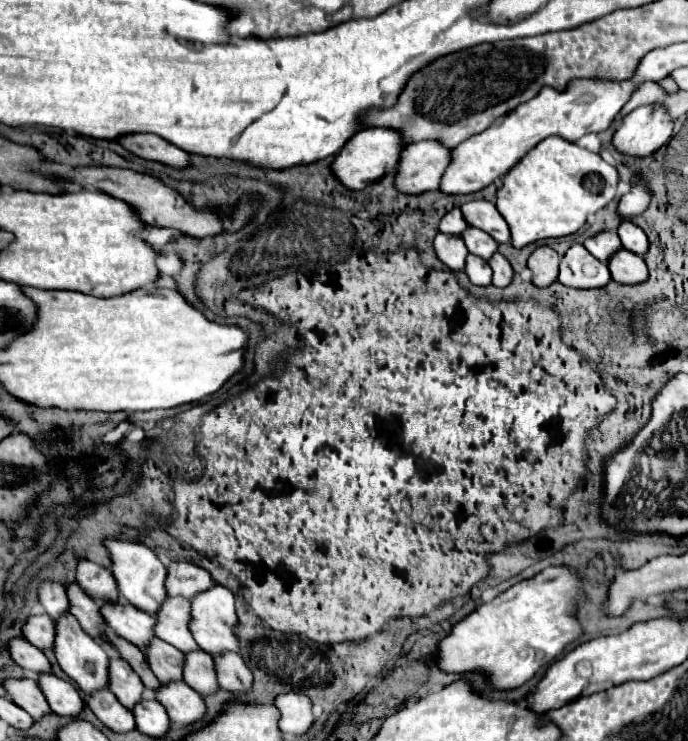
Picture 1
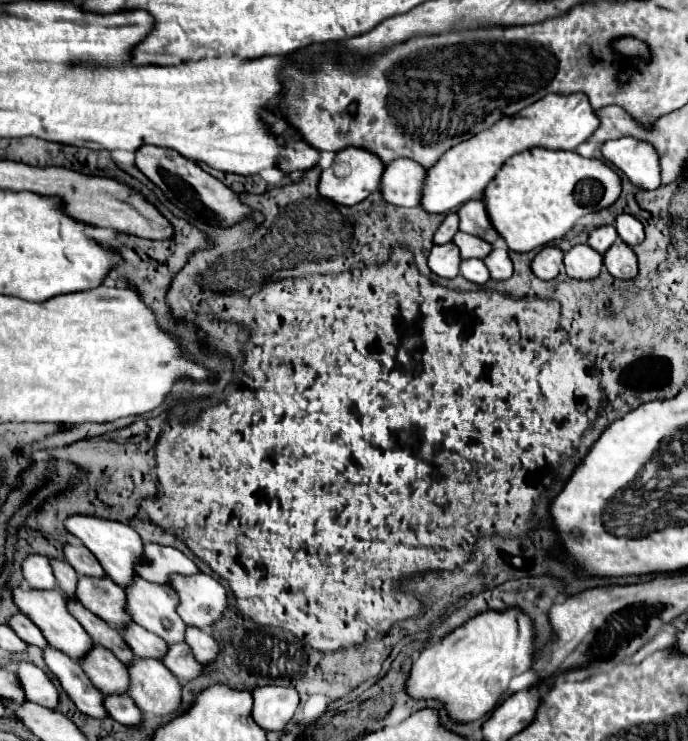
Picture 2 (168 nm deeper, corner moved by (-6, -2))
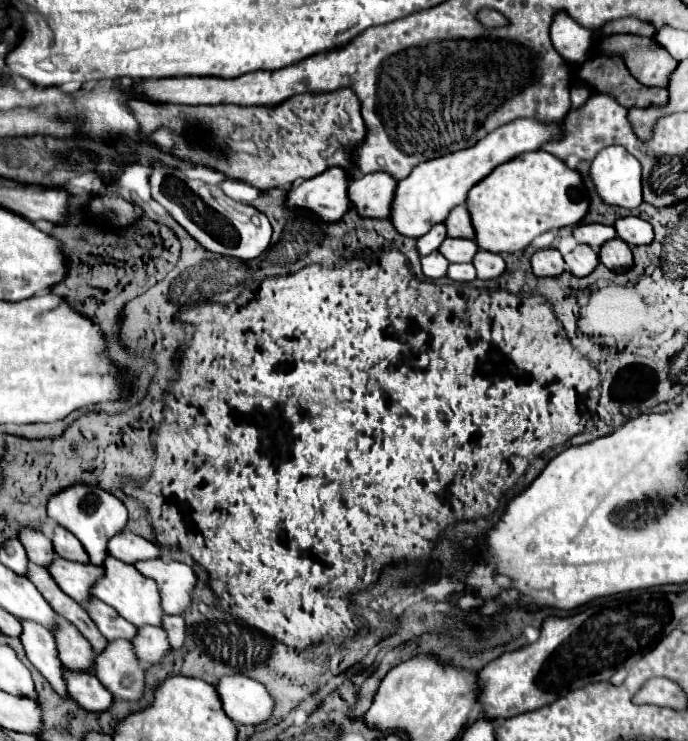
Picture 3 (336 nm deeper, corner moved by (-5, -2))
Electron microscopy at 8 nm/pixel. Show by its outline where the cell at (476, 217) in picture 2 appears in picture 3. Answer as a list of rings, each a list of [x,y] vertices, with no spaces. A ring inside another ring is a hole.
[[[464,205],[454,207],[448,217],[444,219],[446,225],[446,237],[460,237],[460,239],[474,239],[474,231],[472,231],[472,221],[468,219],[468,211]]]

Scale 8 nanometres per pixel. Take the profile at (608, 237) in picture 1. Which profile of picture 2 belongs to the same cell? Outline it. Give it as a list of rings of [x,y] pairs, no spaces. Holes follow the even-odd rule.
[[[605,225],[605,227],[597,227],[591,231],[589,235],[589,247],[593,247],[597,253],[605,255],[605,251],[617,241],[617,229],[613,225]]]

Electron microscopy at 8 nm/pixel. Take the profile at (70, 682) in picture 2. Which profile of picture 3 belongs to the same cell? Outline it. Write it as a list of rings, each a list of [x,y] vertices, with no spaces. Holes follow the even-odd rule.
[[[20,619],[20,623],[22,623],[20,641],[24,645],[28,661],[48,679],[48,683],[56,689],[58,695],[68,697],[64,695],[64,679],[60,679],[62,663],[56,661],[56,643],[52,639],[52,633],[34,621]]]

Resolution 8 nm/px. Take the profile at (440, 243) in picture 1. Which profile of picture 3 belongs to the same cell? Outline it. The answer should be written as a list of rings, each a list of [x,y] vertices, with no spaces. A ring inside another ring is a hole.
[[[438,251],[422,257],[422,273],[424,273],[424,277],[440,279],[440,277],[446,275],[446,269],[448,269],[448,261]]]

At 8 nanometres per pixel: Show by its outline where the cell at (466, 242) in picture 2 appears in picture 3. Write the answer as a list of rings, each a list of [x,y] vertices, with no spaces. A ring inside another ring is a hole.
[[[444,239],[438,251],[448,259],[448,263],[470,263],[478,247],[470,239]]]

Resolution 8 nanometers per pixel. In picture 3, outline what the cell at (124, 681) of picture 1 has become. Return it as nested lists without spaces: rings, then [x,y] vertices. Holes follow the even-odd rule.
[[[62,619],[62,623],[54,625],[52,635],[56,639],[58,659],[64,667],[70,671],[88,671],[92,667],[92,647],[88,647],[88,641],[78,633],[78,629]]]

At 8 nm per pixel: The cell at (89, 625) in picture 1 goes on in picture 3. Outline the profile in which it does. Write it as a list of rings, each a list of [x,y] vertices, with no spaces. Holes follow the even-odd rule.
[[[22,527],[18,539],[20,539],[20,543],[24,543],[28,559],[32,563],[46,567],[46,563],[54,559],[52,541],[42,531],[38,531],[34,527]]]

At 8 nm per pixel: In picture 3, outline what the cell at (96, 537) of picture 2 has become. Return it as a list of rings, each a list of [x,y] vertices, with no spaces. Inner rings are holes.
[[[88,483],[68,485],[66,489],[52,495],[48,499],[48,517],[52,517],[56,523],[60,523],[68,531],[72,531],[80,539],[84,549],[88,551],[90,563],[96,563],[96,565],[100,565],[104,561],[108,539],[112,539],[112,535],[124,531],[124,527],[128,523],[128,513],[126,513],[124,503],[120,499],[116,499],[114,495],[110,495],[108,491],[88,485]]]

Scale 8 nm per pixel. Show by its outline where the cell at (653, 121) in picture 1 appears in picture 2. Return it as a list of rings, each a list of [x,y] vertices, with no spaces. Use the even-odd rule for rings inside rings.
[[[621,137],[605,141],[601,153],[637,187],[655,189],[661,185],[661,163],[653,143],[635,137]]]

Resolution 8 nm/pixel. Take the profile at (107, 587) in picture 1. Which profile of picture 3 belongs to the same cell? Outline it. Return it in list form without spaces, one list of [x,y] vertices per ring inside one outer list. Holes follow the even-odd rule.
[[[62,525],[54,527],[52,543],[54,543],[54,551],[58,555],[64,555],[64,559],[76,559],[80,563],[88,563],[88,553],[82,547],[82,543],[68,529],[64,529]]]

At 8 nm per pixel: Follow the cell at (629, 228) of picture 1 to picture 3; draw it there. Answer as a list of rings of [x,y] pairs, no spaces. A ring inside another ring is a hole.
[[[622,217],[614,223],[614,229],[618,231],[618,237],[626,241],[630,247],[634,245],[650,245],[654,239],[652,225],[638,217]]]

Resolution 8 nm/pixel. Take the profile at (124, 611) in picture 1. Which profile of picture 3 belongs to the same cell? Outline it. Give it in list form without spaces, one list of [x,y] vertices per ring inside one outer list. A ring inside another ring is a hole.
[[[56,557],[48,565],[48,573],[66,595],[70,595],[76,603],[84,603],[84,599],[88,599],[88,587],[96,583],[96,579],[104,573],[104,569],[92,563],[84,565],[84,563]]]

